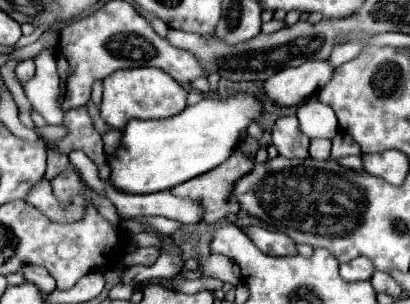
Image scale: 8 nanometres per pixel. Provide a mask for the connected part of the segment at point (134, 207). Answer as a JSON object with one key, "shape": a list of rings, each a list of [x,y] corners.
{"shape":[[[106,183],[106,195],[124,217],[162,215],[178,223],[198,223],[204,215],[202,203],[172,195],[172,191],[162,191],[154,195],[126,195],[120,191],[112,191],[112,187]]]}

